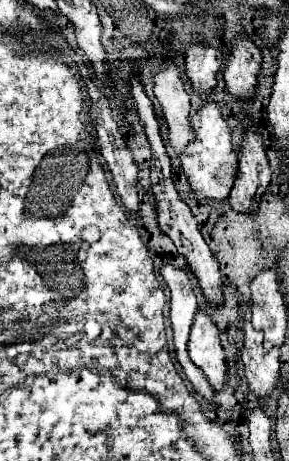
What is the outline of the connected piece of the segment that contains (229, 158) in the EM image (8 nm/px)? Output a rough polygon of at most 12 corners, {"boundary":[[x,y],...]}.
{"boundary":[[217,103],[193,111],[181,167],[199,199],[227,199],[237,153]]}

